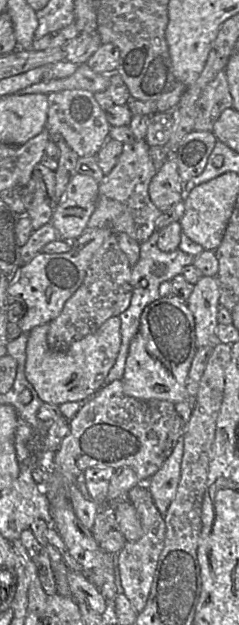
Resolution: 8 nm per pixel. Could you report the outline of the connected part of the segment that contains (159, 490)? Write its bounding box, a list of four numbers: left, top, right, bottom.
[146,439,183,516]

